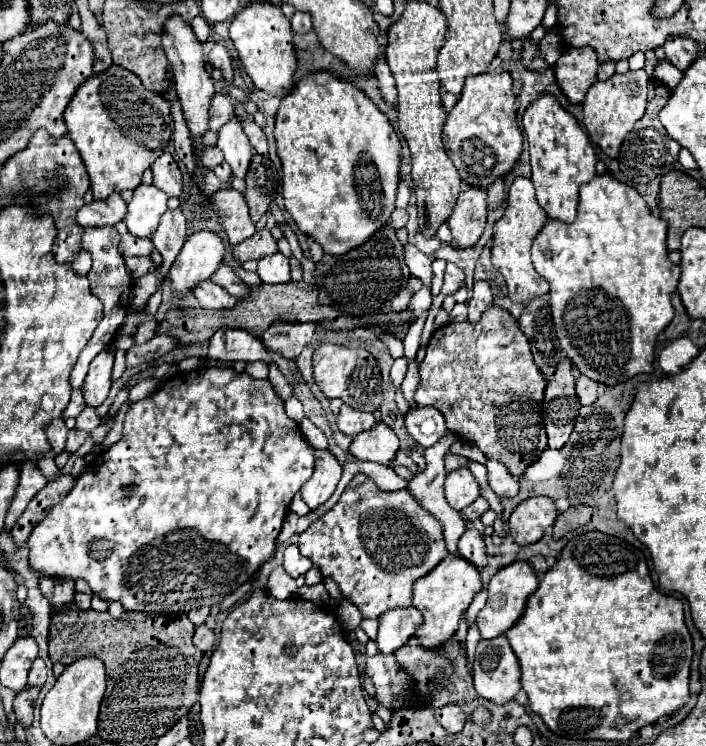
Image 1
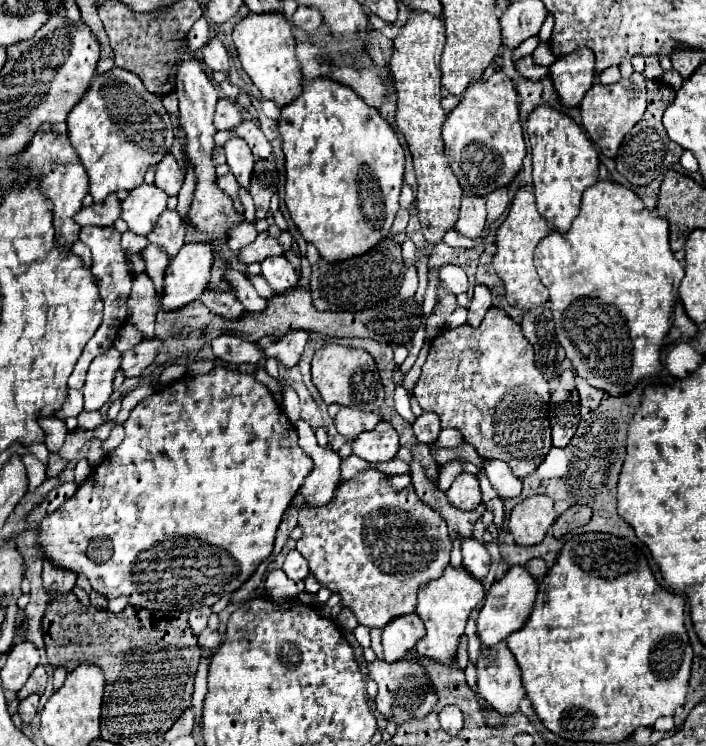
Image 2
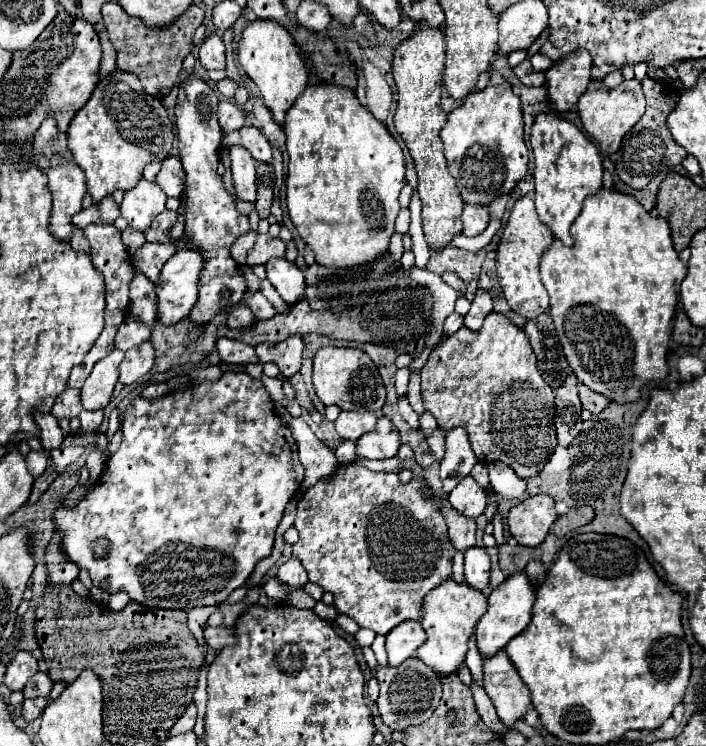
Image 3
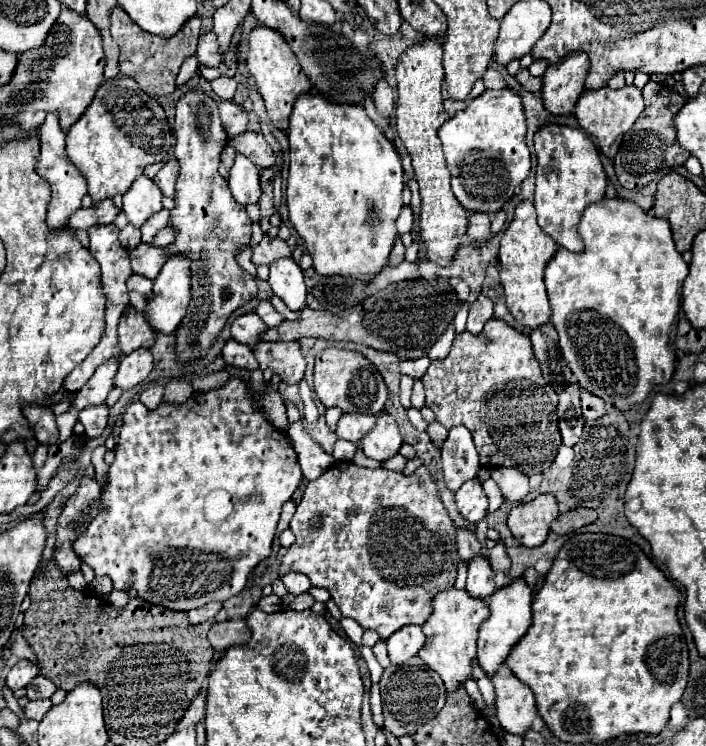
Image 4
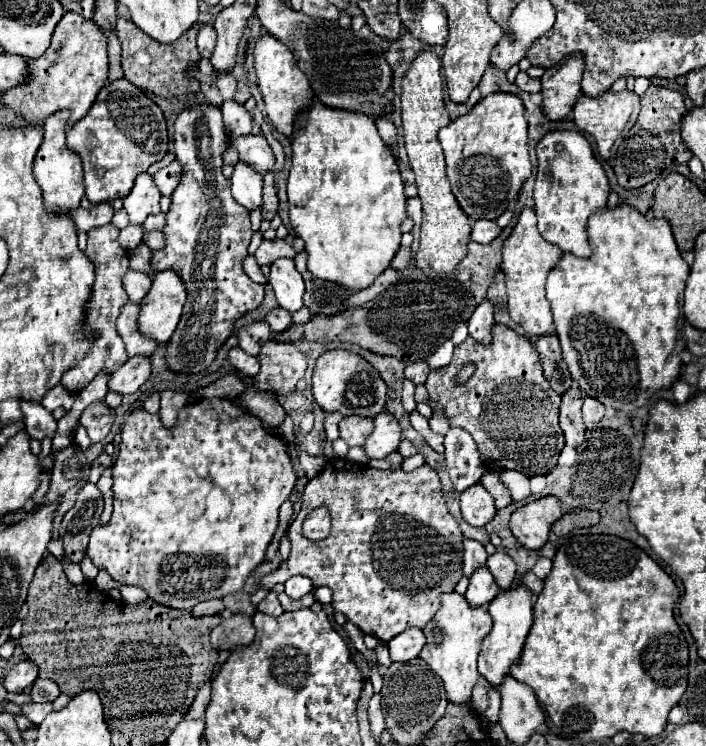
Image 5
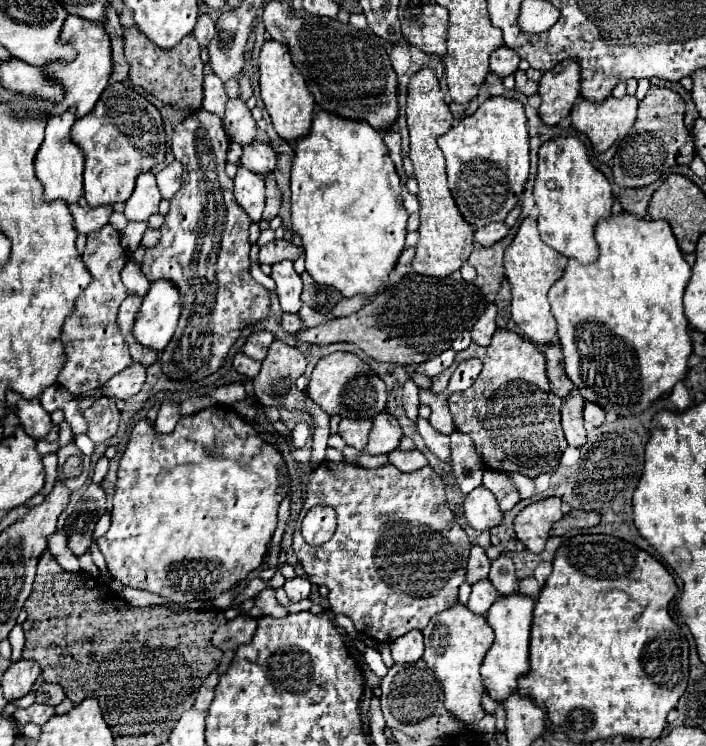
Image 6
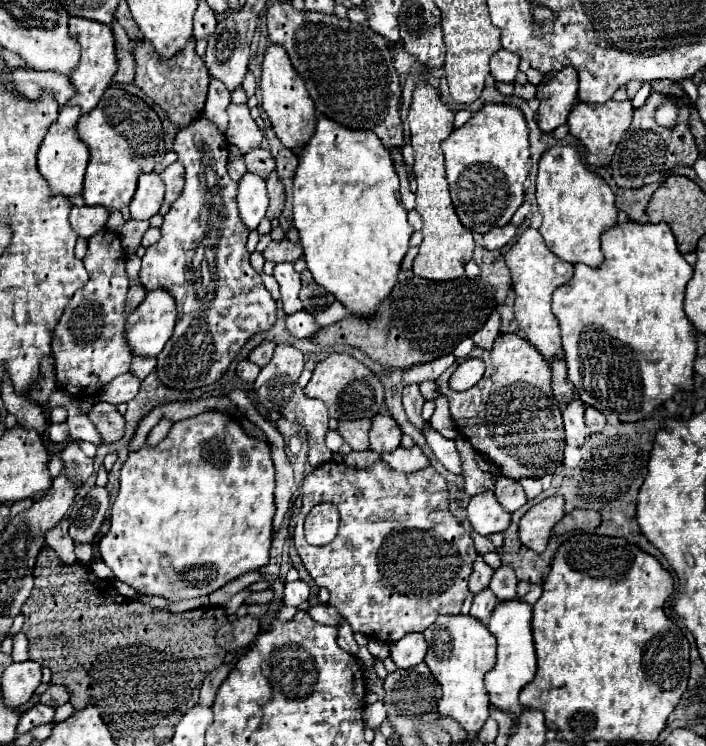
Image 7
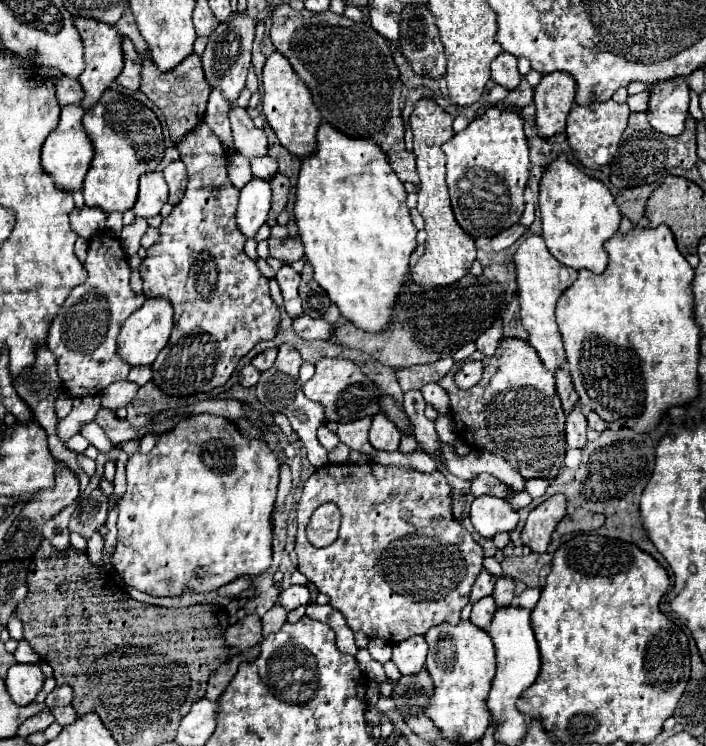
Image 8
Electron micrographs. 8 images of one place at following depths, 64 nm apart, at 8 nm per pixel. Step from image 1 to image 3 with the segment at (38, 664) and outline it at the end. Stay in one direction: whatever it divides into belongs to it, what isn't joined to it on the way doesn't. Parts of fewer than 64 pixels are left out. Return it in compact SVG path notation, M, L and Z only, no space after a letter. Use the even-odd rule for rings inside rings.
M36 672L28 684L24 686L24 698L36 698L36 696L48 696L52 690L52 680L46 672Z

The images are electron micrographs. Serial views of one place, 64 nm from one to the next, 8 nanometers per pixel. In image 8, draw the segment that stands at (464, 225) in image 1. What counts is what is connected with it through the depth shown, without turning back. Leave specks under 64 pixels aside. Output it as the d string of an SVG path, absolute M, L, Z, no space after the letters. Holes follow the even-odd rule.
M514 224L512 228L506 228L504 232L498 232L496 238L490 238L490 244L492 244L492 250L504 250L504 248L510 248L524 232L526 228L522 224Z

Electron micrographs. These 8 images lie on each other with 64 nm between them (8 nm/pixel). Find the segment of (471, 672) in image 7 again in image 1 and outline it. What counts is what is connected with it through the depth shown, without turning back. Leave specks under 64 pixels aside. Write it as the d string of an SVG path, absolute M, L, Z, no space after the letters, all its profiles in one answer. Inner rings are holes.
M448 554L440 564L436 564L436 568L432 568L432 572L428 572L428 576L422 576L420 580L416 580L416 584L412 586L412 592L414 592L412 604L424 616L424 622L416 630L420 644L424 648L440 648L444 640L456 634L462 612L470 606L474 594L480 588L482 588L482 580L480 580L478 568L474 564L468 564L468 560L456 554Z

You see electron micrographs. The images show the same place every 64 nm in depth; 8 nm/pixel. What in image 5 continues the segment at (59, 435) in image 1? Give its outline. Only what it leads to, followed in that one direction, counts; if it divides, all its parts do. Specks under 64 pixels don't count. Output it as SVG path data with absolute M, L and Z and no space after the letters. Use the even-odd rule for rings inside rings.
M20 402L20 408L22 408L22 414L24 414L26 432L30 434L30 438L36 438L36 440L54 438L56 420L54 420L52 412L48 412L38 402Z

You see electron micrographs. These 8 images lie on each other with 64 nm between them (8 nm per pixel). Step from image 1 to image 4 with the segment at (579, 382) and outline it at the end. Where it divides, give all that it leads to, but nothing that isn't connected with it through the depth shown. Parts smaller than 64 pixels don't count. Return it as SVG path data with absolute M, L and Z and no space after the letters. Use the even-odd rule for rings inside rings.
M582 390L580 398L582 398L582 414L588 420L596 420L596 418L600 418L600 416L606 414L606 404L598 396L592 396L590 392L584 392Z

